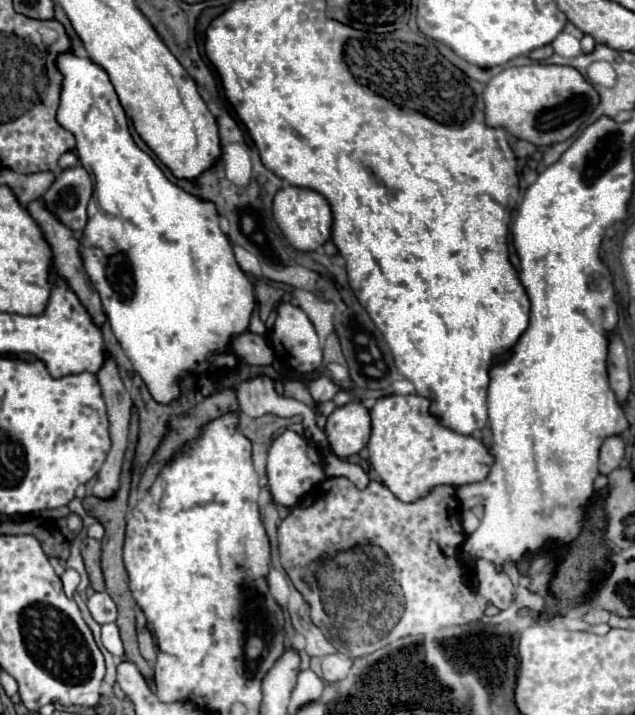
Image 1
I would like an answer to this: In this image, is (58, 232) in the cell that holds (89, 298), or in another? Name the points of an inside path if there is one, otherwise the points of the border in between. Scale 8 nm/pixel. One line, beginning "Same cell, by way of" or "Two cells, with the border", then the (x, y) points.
Same cell, by way of (68, 263)

